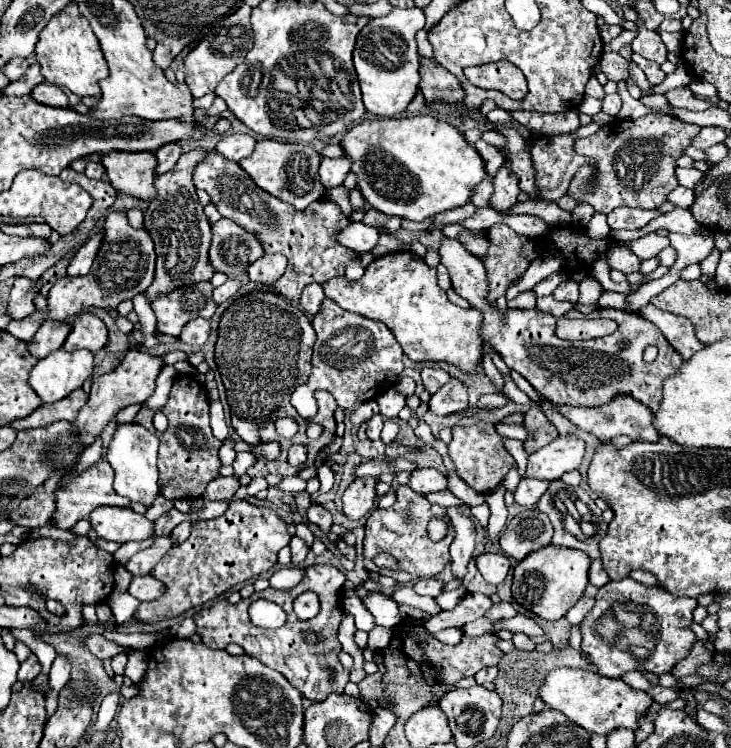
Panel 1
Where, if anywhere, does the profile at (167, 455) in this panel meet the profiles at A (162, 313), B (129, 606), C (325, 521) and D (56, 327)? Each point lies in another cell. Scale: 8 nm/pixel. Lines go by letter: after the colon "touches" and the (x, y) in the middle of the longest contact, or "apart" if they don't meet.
A: apart
B: apart
C: apart
D: apart

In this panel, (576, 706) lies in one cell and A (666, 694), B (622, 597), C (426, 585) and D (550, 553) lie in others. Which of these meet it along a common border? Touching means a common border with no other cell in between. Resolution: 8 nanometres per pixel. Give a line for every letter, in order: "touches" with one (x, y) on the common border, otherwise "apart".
A: touches (649, 697)
B: touches (605, 675)
C: apart
D: apart

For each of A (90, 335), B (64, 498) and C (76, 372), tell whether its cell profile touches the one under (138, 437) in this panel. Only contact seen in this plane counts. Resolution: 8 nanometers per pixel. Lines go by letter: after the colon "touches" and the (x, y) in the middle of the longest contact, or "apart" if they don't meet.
A: apart
B: touches (113, 480)
C: apart

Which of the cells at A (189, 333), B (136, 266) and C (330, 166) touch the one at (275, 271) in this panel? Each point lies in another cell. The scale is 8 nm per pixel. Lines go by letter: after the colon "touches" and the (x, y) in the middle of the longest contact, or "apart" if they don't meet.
A: apart
B: apart
C: apart

